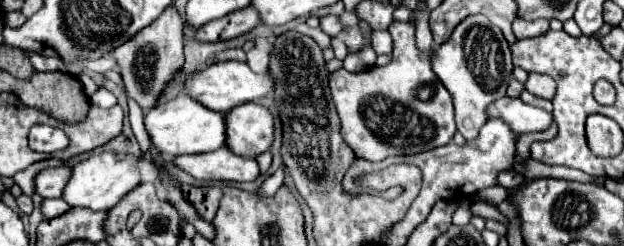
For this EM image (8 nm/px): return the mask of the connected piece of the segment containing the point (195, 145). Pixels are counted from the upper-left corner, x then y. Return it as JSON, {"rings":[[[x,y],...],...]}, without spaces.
{"rings":[[[178,96],[170,102],[158,104],[144,114],[144,126],[150,136],[152,146],[162,156],[186,156],[186,154],[204,154],[222,148],[226,138],[224,114],[204,108],[200,102],[190,96]]]}

